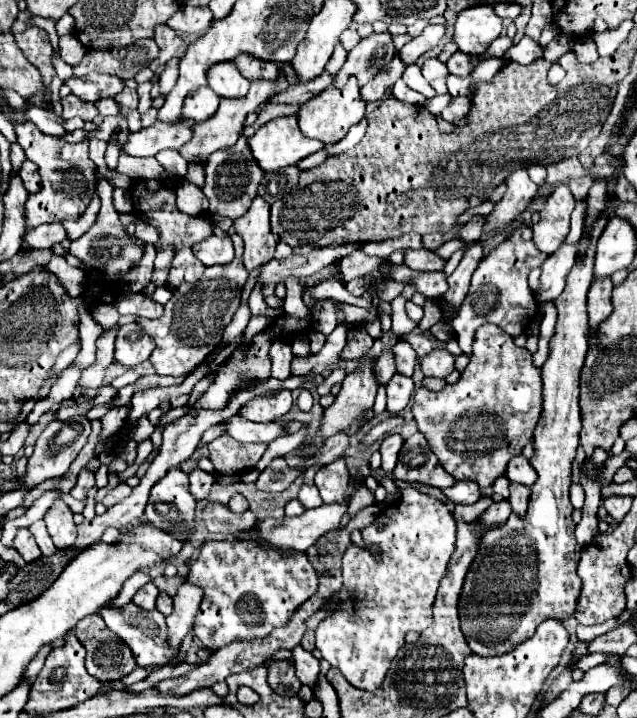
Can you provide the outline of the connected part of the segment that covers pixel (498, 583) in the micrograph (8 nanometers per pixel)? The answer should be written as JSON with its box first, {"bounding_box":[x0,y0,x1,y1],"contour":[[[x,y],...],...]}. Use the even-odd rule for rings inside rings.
{"bounding_box":[459,206,611,656],"contour":[[[611,206],[595,222],[591,230],[591,248],[583,264],[567,276],[567,286],[557,296],[557,326],[555,336],[551,338],[551,352],[543,364],[543,414],[535,428],[535,454],[529,460],[537,472],[537,482],[531,486],[531,500],[527,516],[519,518],[509,516],[509,522],[503,528],[487,532],[481,540],[479,556],[473,560],[471,570],[467,572],[465,586],[459,600],[461,630],[469,648],[479,656],[501,656],[513,650],[517,644],[533,636],[535,628],[545,618],[565,620],[577,604],[581,592],[581,580],[577,576],[579,552],[573,536],[575,522],[571,520],[571,462],[579,446],[581,432],[581,408],[579,408],[579,374],[589,350],[587,336],[587,290],[593,280],[593,258],[595,244],[603,232]]]}

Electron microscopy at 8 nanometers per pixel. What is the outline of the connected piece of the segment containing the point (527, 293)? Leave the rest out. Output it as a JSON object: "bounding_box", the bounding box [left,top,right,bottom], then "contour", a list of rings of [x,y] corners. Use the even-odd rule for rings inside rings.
{"bounding_box":[449,224,547,356],"contour":[[[521,224],[517,230],[513,230],[511,236],[507,236],[479,262],[477,270],[471,276],[471,286],[465,300],[449,320],[449,326],[453,328],[455,338],[467,356],[471,354],[473,334],[479,326],[497,324],[509,336],[519,336],[531,324],[531,320],[537,316],[539,304],[535,300],[535,294],[527,286],[527,276],[535,266],[541,266],[545,258],[547,254],[539,252],[539,248],[535,248],[531,240],[531,228]]]}

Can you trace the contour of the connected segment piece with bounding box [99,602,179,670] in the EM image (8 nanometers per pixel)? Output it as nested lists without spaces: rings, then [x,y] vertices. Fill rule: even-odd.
[[[129,602],[121,608],[115,608],[115,606],[105,606],[99,610],[99,614],[103,616],[107,628],[119,636],[133,652],[137,664],[145,670],[155,670],[159,666],[165,666],[165,664],[175,664],[177,662],[177,650],[171,650],[167,646],[167,626],[165,626],[165,618],[159,610],[143,610],[143,608],[137,608],[137,604]]]

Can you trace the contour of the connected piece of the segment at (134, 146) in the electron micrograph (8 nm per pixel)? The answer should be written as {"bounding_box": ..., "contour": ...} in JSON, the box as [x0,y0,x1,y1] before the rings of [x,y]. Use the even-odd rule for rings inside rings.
{"bounding_box":[123,118,195,156],"contour":[[[183,118],[179,122],[155,122],[149,128],[133,132],[129,142],[123,146],[123,152],[131,156],[155,156],[161,150],[175,148],[179,150],[193,136],[195,122]]]}

